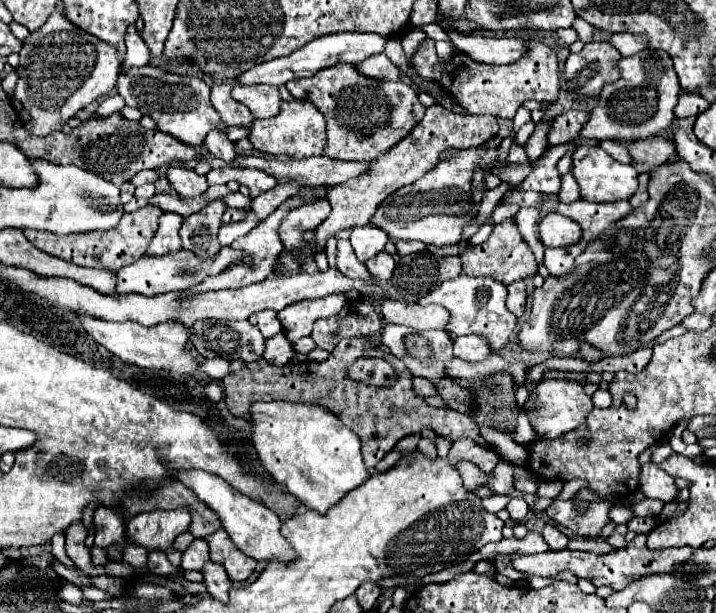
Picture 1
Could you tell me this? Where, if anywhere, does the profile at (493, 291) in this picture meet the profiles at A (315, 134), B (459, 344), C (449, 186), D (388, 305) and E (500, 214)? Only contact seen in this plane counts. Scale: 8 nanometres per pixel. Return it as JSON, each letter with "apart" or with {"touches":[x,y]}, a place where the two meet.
{"A":"apart","B":{"touches":[477,333]},"C":"apart","D":{"touches":[440,306]},"E":"apart"}

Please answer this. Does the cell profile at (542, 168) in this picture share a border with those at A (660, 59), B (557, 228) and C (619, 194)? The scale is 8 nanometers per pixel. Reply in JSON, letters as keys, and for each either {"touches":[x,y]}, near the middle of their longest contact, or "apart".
{"A":{"touches":[588,140]},"B":"apart","C":{"touches":[586,146]}}

